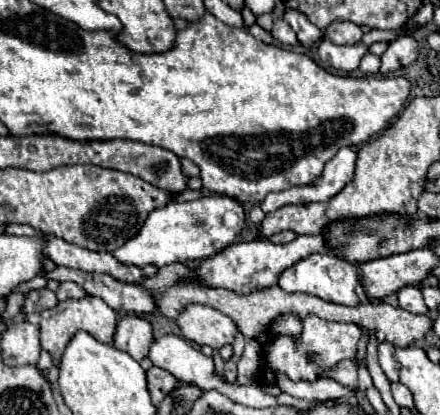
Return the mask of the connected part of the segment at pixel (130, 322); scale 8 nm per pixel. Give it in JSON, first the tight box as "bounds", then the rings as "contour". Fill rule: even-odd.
{"bounds":[113,314,153,362],"contour":[[[127,314],[117,322],[113,346],[117,350],[131,354],[137,362],[141,362],[147,356],[151,342],[153,342],[153,330],[145,318]]]}

